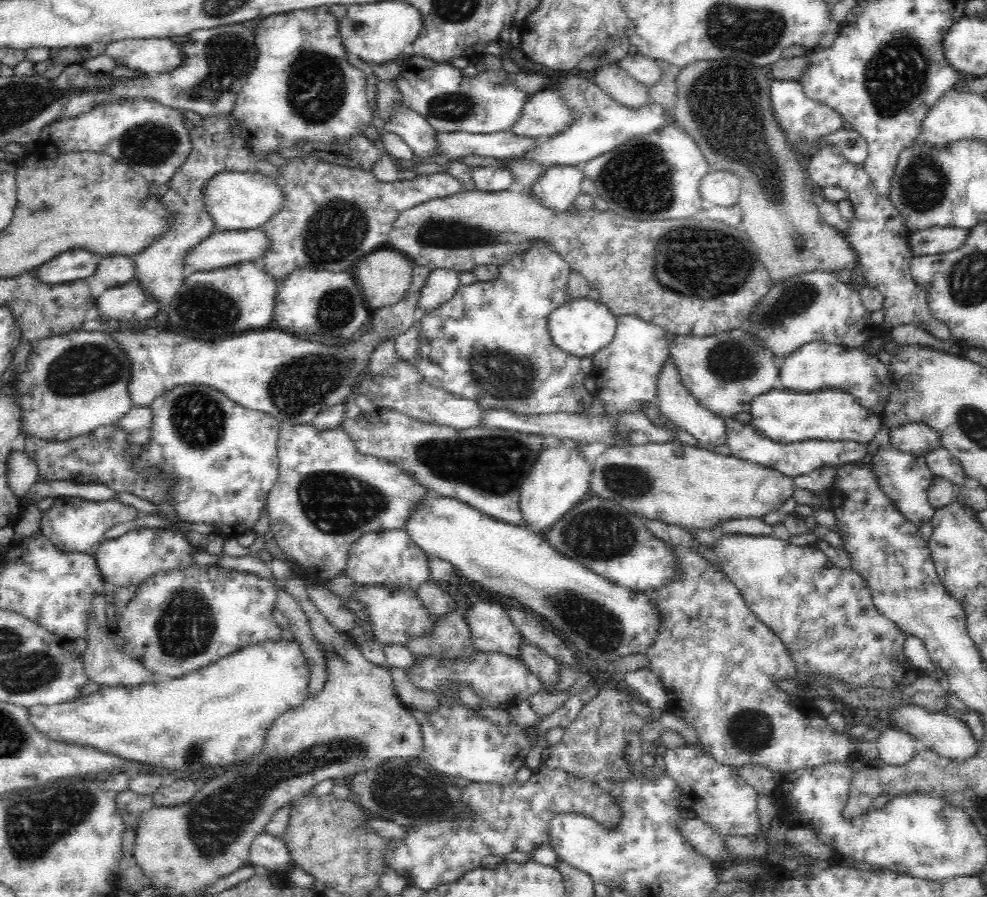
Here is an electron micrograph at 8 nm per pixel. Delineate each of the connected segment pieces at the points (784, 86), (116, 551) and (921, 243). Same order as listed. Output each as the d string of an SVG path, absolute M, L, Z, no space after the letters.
M772 80L771 105L774 118L778 126L783 129L790 144L801 138L812 145L816 140L820 140L820 138L824 138L824 136L828 136L844 126L840 114L825 104L808 98L799 81Z
M140 527L126 532L118 538L104 540L97 546L94 554L101 576L114 587L140 586L147 578L155 574L186 569L195 563L194 549L180 532L166 528Z
M928 228L909 236L909 249L914 257L951 253L962 248L968 236L965 229Z

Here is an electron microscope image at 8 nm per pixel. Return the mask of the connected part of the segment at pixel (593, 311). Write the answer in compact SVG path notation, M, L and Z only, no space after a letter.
M573 299L559 306L549 314L547 329L552 343L564 353L578 358L594 356L603 350L615 336L617 327L616 315L599 300Z

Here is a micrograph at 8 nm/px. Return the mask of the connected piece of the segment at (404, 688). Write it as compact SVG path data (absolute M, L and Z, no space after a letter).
M390 667L390 676L396 697L408 710L420 710L427 714L436 710L439 703L437 694L416 688L405 670Z

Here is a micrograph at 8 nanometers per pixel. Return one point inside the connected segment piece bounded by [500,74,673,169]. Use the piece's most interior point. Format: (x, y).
(600, 124)

